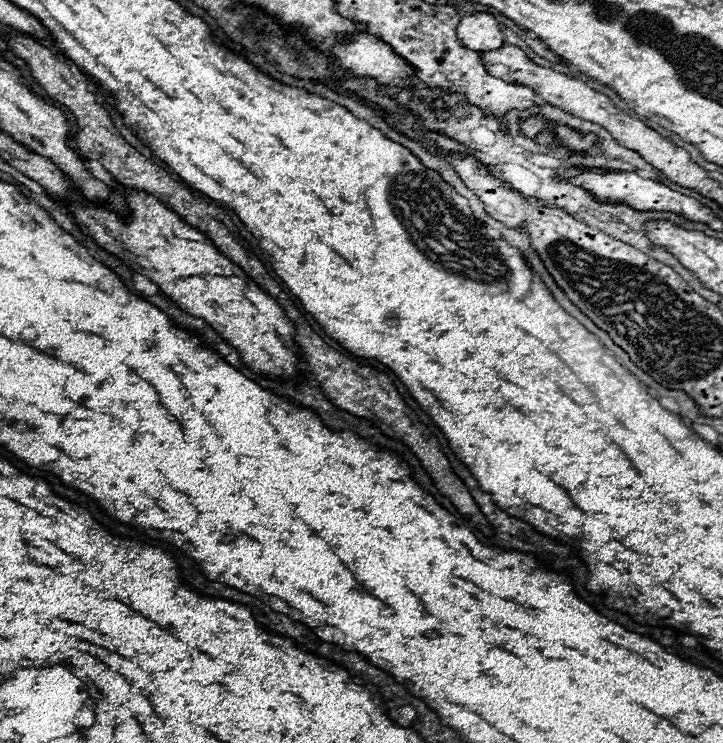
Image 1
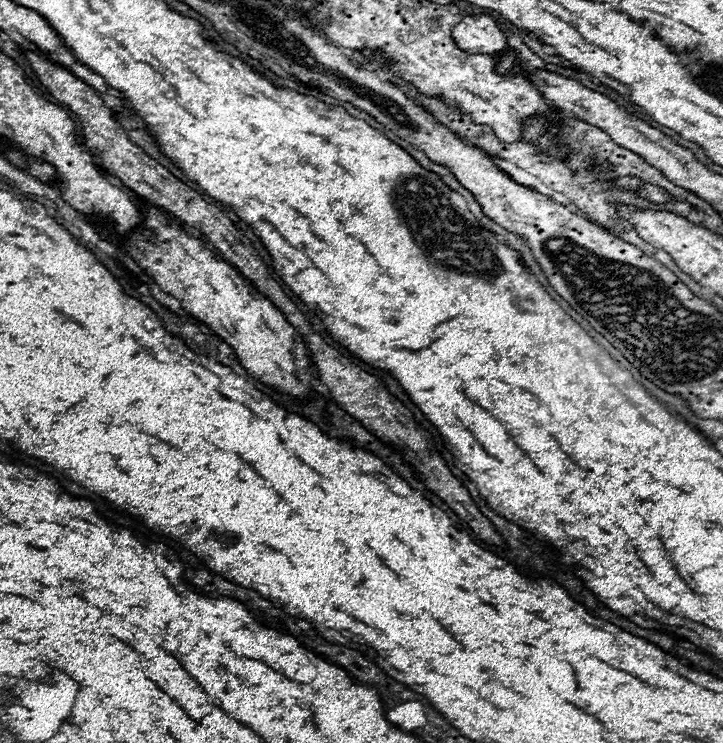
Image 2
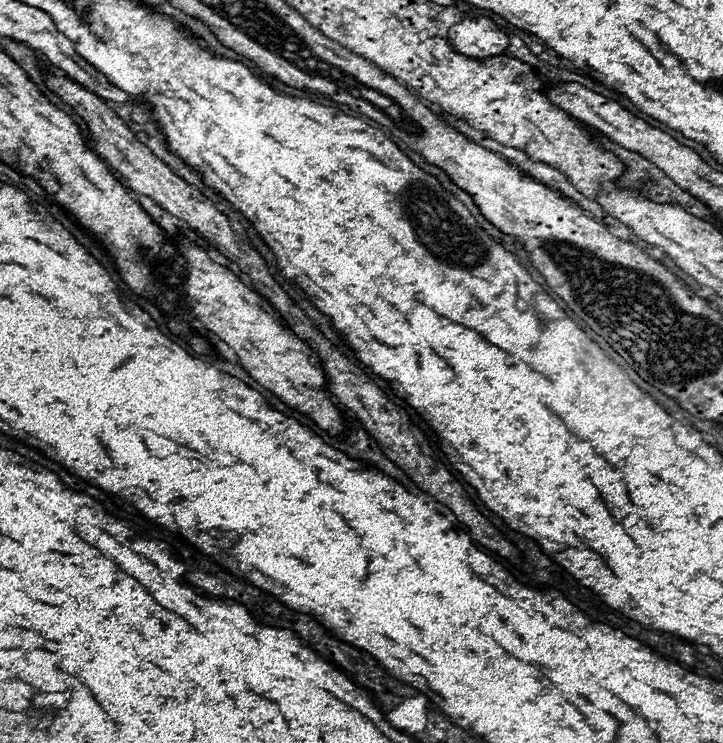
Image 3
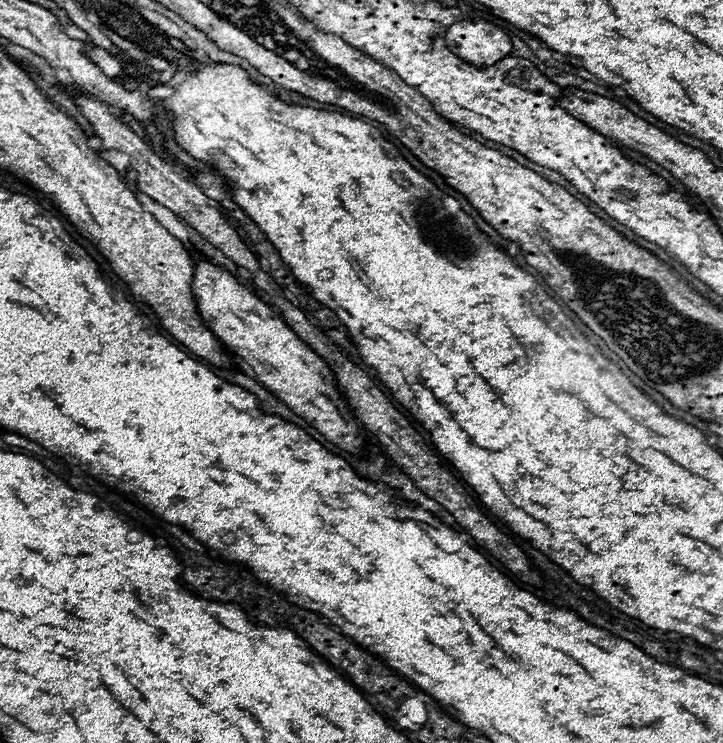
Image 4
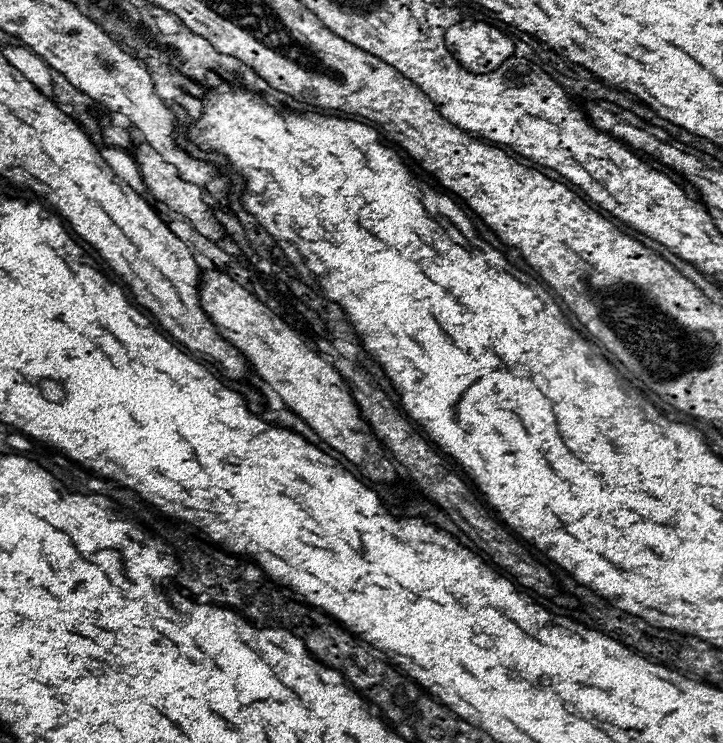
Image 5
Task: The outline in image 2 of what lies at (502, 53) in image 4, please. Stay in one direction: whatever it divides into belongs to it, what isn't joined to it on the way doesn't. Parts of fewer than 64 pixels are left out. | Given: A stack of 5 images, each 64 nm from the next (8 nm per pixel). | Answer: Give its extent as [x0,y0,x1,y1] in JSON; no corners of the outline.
[452,16,506,54]

